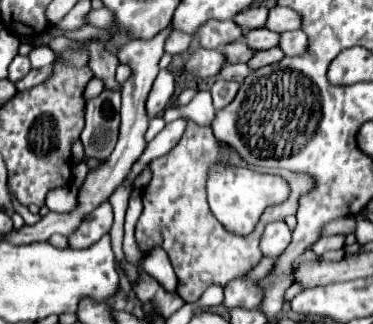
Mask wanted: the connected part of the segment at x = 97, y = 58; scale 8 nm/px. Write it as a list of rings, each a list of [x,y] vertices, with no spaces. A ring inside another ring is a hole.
[[[98,40],[86,42],[84,50],[88,52],[88,66],[94,72],[94,76],[104,80],[104,88],[120,90],[120,84],[114,80],[114,72],[118,66],[118,58],[110,54]]]

